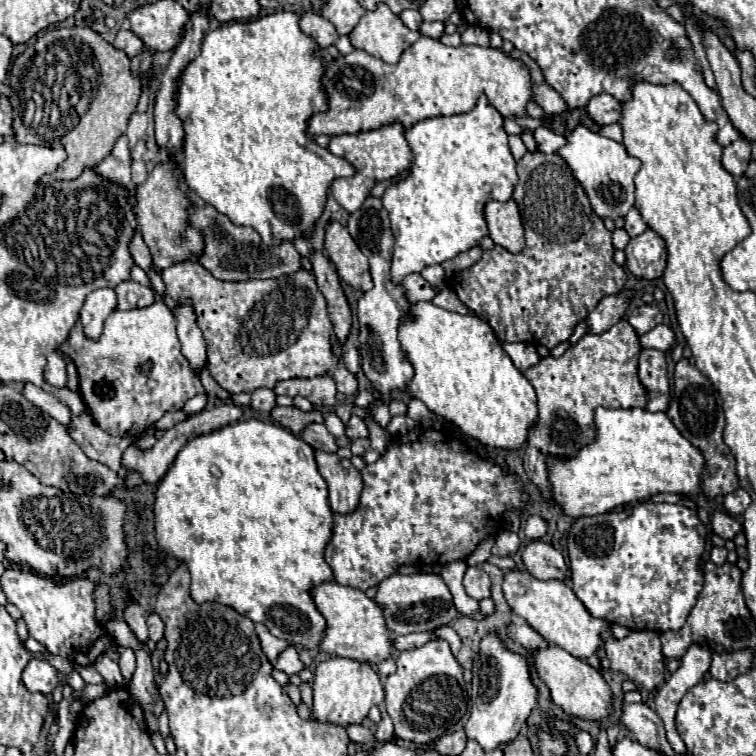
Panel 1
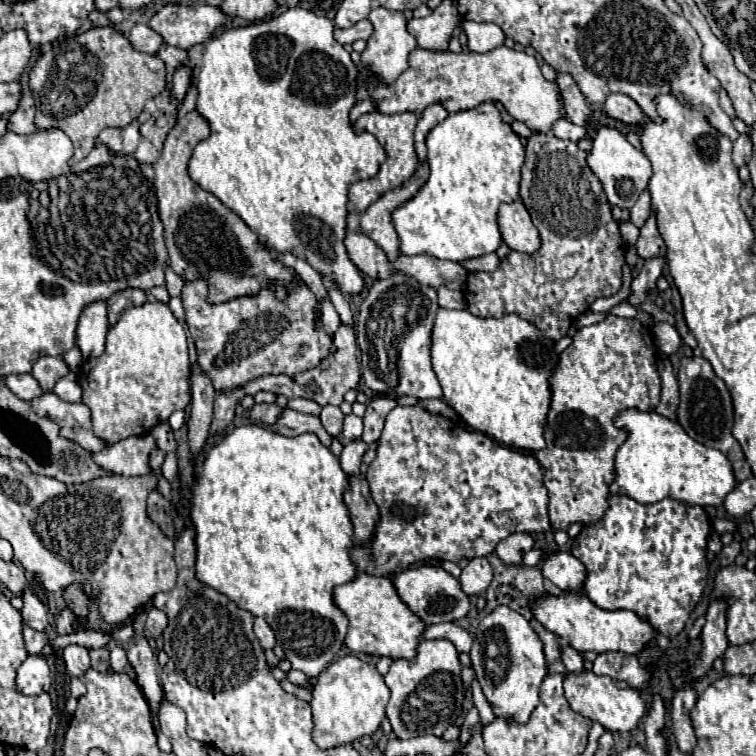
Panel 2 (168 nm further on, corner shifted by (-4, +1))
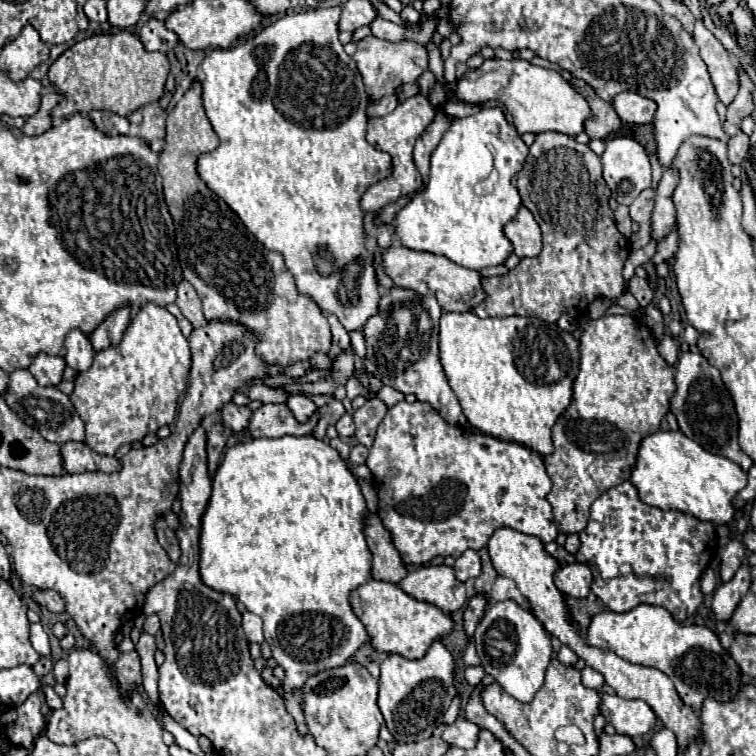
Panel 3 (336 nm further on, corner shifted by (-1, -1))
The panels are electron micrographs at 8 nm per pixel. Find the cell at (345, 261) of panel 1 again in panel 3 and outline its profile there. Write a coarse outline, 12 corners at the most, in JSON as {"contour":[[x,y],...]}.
{"contour":[[399,246],[381,252],[395,286],[445,312],[485,298],[479,272]]}

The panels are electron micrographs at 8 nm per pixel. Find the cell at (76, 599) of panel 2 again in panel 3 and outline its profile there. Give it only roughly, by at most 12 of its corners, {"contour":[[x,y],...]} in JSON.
{"contour":[[35,590],[33,600],[51,612],[65,612],[53,590]]}

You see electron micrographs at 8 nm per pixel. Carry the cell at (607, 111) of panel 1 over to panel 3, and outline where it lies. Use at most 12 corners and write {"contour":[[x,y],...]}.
{"contour":[[621,92],[611,104],[627,124],[649,124],[657,110],[653,100]]}

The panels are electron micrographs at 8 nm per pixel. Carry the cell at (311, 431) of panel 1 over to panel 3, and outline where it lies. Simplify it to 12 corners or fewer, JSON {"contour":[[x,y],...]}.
{"contour":[[287,404],[253,412],[253,438],[307,436],[319,420],[299,424]]}

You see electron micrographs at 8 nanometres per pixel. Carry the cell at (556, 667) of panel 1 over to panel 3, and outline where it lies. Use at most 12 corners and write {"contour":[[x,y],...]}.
{"contour":[[601,694],[601,714],[625,736],[645,736],[657,716],[643,700]]}

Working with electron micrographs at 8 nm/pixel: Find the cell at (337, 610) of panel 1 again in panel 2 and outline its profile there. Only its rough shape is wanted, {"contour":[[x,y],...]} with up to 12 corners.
{"contour":[[390,578],[334,590],[352,652],[412,660],[426,624]]}

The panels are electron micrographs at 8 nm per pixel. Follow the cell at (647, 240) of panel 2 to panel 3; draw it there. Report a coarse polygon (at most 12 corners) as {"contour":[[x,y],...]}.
{"contour":[[667,168],[655,190],[651,238],[661,242],[675,224],[671,200],[677,172]]}

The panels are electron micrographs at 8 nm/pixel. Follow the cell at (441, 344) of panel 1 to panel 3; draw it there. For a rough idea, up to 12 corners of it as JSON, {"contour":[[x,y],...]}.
{"contour":[[445,312],[471,426],[543,456],[579,344],[539,318]]}

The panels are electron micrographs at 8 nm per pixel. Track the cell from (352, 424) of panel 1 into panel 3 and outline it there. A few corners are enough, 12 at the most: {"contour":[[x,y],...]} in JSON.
{"contour":[[351,414],[341,416],[335,424],[341,438],[355,434]]}

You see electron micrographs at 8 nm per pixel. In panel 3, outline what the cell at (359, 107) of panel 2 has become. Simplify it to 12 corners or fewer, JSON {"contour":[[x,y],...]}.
{"contour":[[394,94],[370,102],[368,117],[391,113],[398,105]]}

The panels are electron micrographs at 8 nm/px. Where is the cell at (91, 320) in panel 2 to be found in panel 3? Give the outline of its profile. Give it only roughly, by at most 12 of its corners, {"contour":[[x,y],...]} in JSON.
{"contour":[[71,330],[65,362],[83,372],[93,364],[89,334]]}

